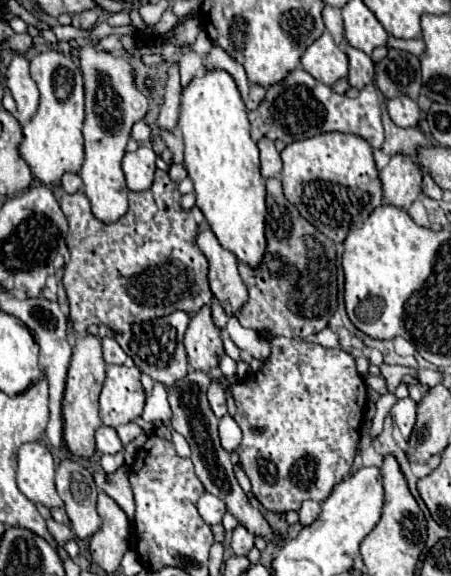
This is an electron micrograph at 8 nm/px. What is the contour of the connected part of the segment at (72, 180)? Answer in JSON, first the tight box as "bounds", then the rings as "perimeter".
{"bounds":[61,174,81,194],"perimeter":[[[65,174],[63,180],[61,180],[61,188],[65,194],[75,194],[81,190],[81,178],[77,174]]]}

